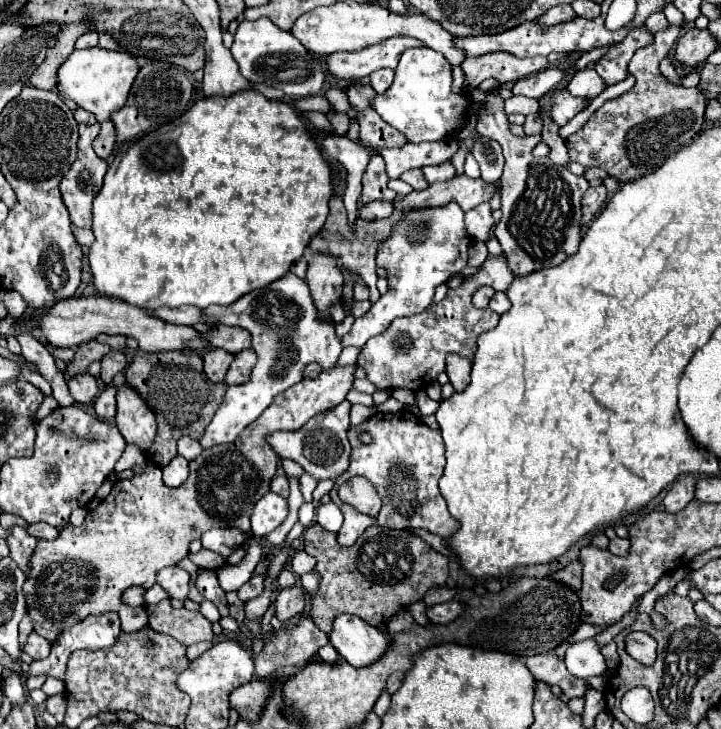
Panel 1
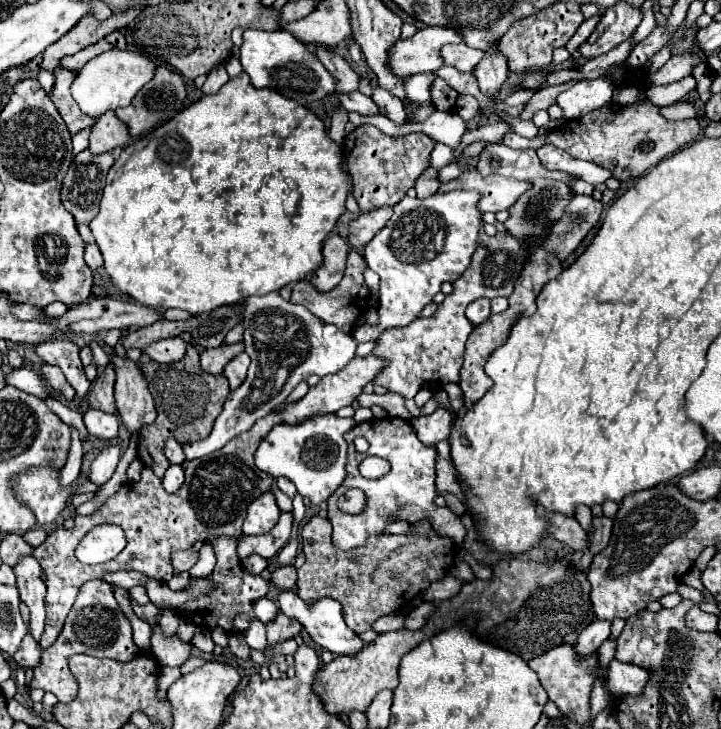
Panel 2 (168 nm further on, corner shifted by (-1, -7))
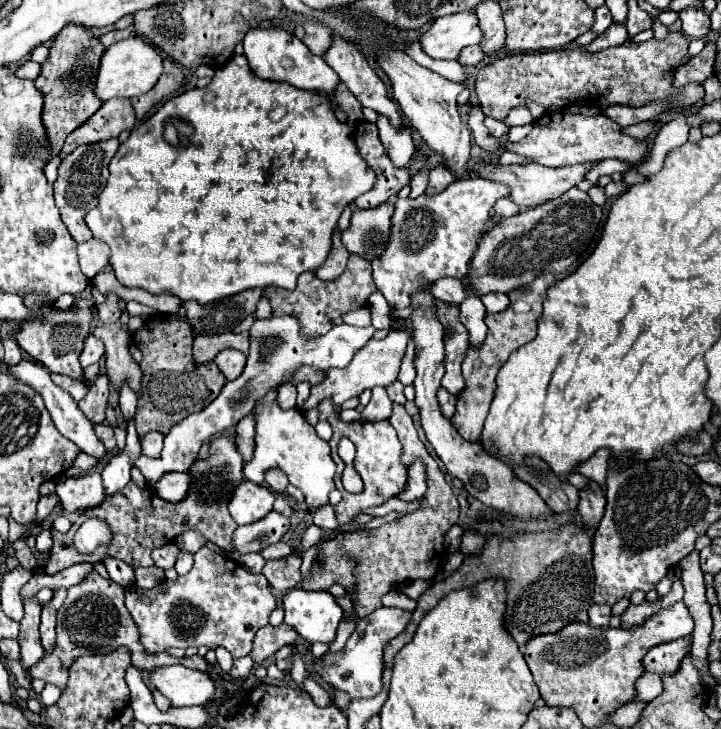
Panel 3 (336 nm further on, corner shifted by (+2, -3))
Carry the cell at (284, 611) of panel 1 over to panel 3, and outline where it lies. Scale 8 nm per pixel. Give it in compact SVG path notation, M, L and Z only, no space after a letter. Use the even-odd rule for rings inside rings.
M281 624L281 626L263 626L257 634L255 634L255 642L253 642L253 650L251 656L255 660L255 664L263 664L267 658L271 658L281 646L289 646L297 640L297 632L289 626L289 624Z

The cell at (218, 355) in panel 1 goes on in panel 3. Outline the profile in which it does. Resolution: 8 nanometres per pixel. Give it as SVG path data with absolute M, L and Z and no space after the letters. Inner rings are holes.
M217 334L217 336L197 336L193 342L193 356L195 364L205 364L214 360L216 355L225 348L235 348L241 352L247 352L249 348L249 334Z

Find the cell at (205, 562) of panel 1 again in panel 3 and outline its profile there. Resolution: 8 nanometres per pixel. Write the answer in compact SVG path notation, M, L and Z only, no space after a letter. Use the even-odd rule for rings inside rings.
M169 542L169 544L165 544L163 548L157 548L157 550L153 552L155 566L165 568L165 570L169 570L169 568L173 568L173 566L175 566L177 556L179 556L179 548L177 548L173 542Z

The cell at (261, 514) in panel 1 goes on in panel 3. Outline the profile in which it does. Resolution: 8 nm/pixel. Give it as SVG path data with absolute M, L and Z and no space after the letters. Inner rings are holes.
M245 482L235 488L233 498L231 498L231 516L233 520L243 526L243 524L253 524L267 516L273 510L275 496L269 488Z

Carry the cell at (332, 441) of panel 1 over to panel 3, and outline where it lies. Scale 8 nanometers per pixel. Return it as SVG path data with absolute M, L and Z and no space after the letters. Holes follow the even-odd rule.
M275 392L259 404L253 412L257 416L257 434L255 434L255 450L253 458L245 464L243 474L247 480L255 484L263 484L265 472L271 468L281 468L289 482L305 494L305 502L309 508L319 508L329 502L329 492L335 488L335 462L331 458L329 442L321 440L315 428L307 422L305 414L291 408L281 410L275 402Z

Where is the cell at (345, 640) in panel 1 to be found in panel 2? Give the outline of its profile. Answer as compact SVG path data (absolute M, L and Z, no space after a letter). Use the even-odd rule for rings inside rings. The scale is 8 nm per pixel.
M286 590L286 592L280 592L278 596L278 604L280 604L280 610L282 614L286 614L288 618L300 622L306 632L310 634L310 638L322 646L324 650L332 652L332 654L356 654L358 650L364 648L364 642L358 638L356 632L352 632L346 622L344 622L344 616L342 616L342 608L338 604L338 600L330 600L330 598L322 598L317 601L316 604L306 604L300 600L300 596L294 592L294 590Z

